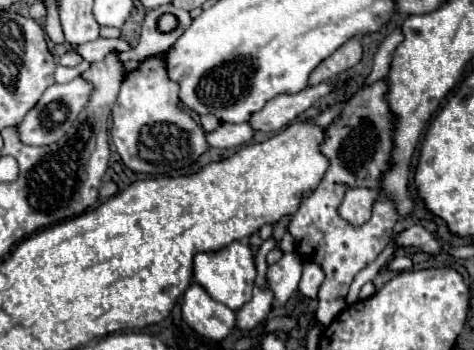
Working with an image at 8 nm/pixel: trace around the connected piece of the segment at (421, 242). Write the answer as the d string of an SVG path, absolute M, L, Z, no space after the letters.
M412 225L412 227L396 233L394 243L400 247L402 245L414 245L414 247L424 249L426 253L438 253L440 251L438 239L434 239L424 227L418 227L418 225Z

